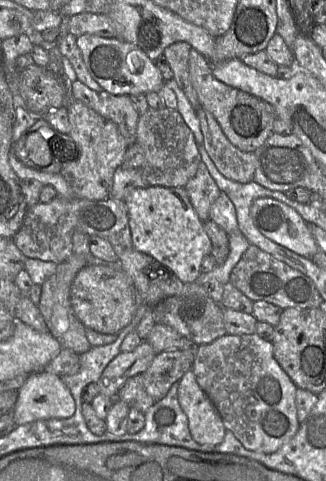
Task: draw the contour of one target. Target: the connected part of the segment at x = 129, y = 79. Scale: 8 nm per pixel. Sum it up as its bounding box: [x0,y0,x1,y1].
[77,34,165,94]

